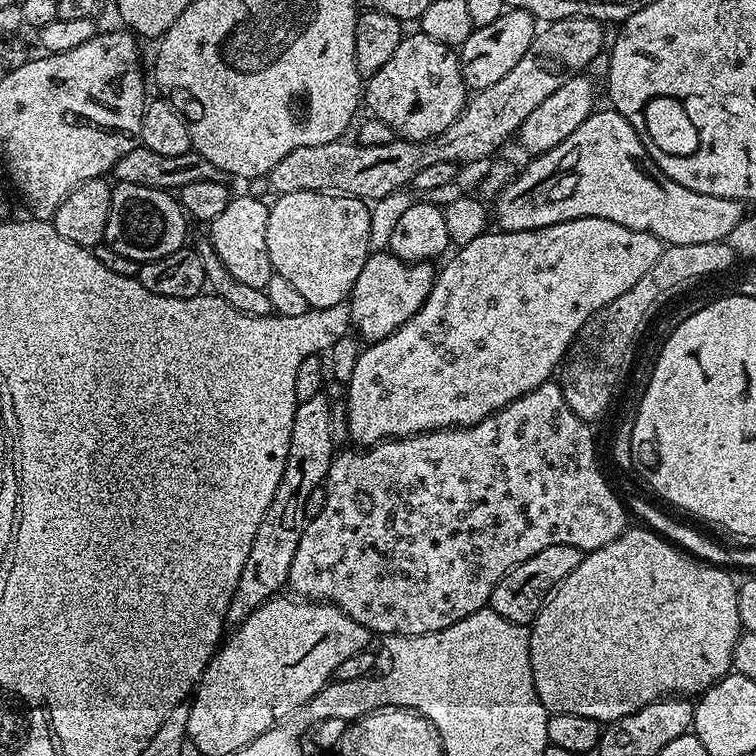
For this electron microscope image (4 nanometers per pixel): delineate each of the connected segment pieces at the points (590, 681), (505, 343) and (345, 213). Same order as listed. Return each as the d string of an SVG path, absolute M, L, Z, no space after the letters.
M647 526L639 527L629 527L618 538L614 538L614 542L606 542L606 546L587 553L584 560L578 562L578 570L566 577L545 600L544 607L537 612L536 619L530 625L528 649L534 686L538 690L542 706L546 706L549 713L582 714L582 718L611 722L618 718L626 718L626 714L634 714L642 710L642 706L655 700L672 698L677 694L684 698L695 697L733 671L734 646L742 629L738 612L738 584L737 581L732 581L732 576L728 573L731 571L697 560L695 556L677 548L672 541L665 540L659 532L653 532Z
M587 216L586 218L574 218L566 222L558 222L554 226L546 226L545 228L535 228L534 230L522 230L521 232L506 232L503 230L485 230L478 238L474 238L474 242L466 242L459 249L457 256L449 255L443 261L444 269L441 267L436 274L436 281L432 283L430 294L426 298L426 302L421 308L414 313L407 322L398 330L394 330L394 334L390 334L386 338L369 343L368 349L361 354L356 360L356 365L352 368L352 377L348 380L348 432L357 440L357 445L371 446L381 443L389 438L403 438L406 436L419 436L422 432L435 432L441 428L468 428L472 424L482 422L486 417L494 415L498 410L502 410L510 402L514 402L518 398L525 396L530 390L534 390L538 386L549 383L553 379L554 373L559 369L563 359L568 355L568 347L572 345L572 340L578 334L578 330L582 330L582 326L589 318L598 310L602 310L602 306L606 306L614 298L618 298L618 294L626 294L626 290L630 290L630 286L634 286L634 282L638 282L638 278L642 278L642 274L646 274L646 270L650 270L650 266L654 266L654 262L658 262L662 251L662 242L654 234L643 232L642 230L630 230L626 226L622 226L618 222L610 222L606 218L594 218Z
M295 192L276 196L271 201L266 222L266 251L270 254L273 273L291 282L306 298L309 308L338 306L351 297L354 282L362 274L370 255L370 208L353 196L331 192Z

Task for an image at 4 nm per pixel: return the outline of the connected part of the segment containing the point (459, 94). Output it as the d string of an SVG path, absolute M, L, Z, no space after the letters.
M419 30L405 35L394 58L378 70L378 74L367 77L362 96L375 119L386 122L397 137L405 140L429 140L442 134L463 114L470 99L470 89L462 78L460 57L457 49L442 42L434 42Z

